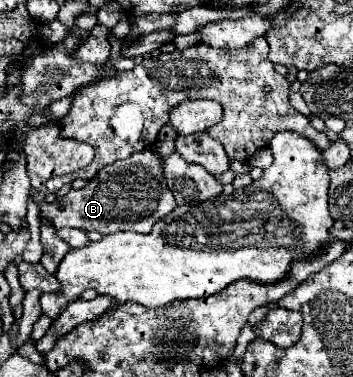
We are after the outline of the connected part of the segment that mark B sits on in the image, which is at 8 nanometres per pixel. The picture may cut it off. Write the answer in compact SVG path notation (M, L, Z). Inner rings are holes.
M142 150L126 160L116 160L104 166L82 190L70 190L62 200L52 204L40 204L40 216L50 218L56 228L80 228L98 230L100 234L112 234L120 230L150 232L152 224L162 220L176 208L176 200L164 184L162 160L152 150Z

